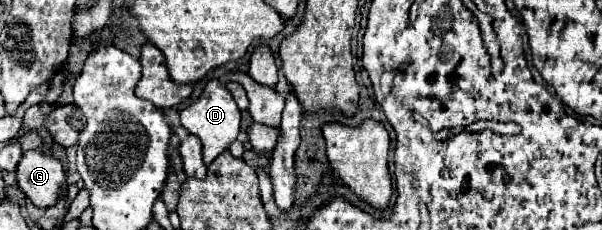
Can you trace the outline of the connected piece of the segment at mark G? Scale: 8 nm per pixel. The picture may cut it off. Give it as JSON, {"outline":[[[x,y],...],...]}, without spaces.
{"outline":[[[26,151],[16,171],[18,187],[24,195],[40,209],[58,203],[66,173],[56,157],[44,155],[40,151]]]}

